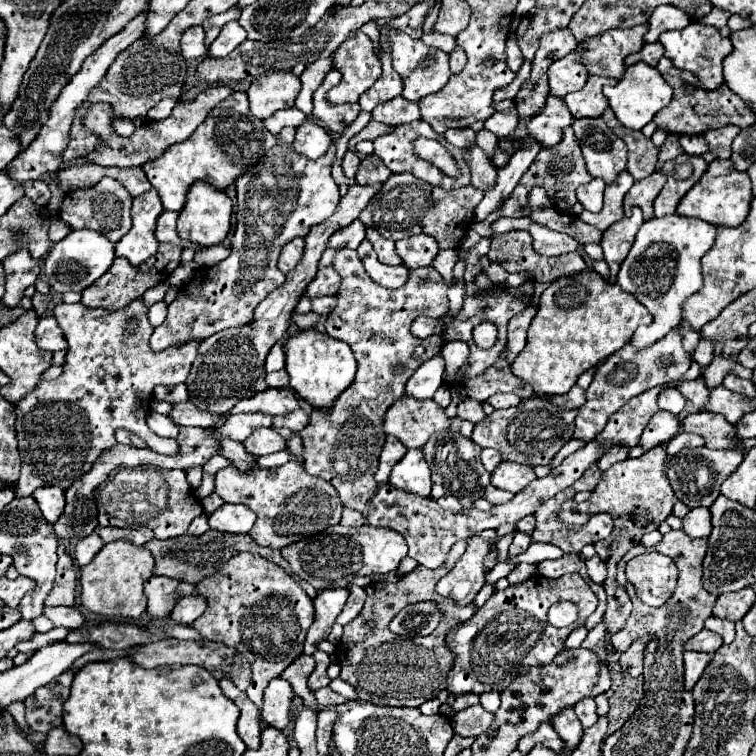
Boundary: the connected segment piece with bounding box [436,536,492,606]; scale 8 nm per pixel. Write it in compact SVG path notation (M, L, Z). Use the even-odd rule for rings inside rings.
M480 536L468 540L468 548L454 568L442 576L436 584L440 596L454 598L460 606L466 606L474 600L478 590L484 586L484 558L492 550L492 544Z

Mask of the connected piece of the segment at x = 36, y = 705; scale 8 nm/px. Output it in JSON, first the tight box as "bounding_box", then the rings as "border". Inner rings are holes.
{"bounding_box":[26,670,76,732],"border":[[[66,670],[58,682],[42,686],[30,698],[26,698],[26,722],[34,732],[48,732],[62,726],[62,706],[70,694],[70,682],[76,670]]]}

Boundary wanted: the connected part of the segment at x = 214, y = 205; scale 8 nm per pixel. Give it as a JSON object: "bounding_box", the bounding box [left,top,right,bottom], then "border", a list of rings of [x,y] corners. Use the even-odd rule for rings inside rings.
{"bounding_box":[178,182,232,246],"border":[[[194,182],[186,194],[184,208],[178,216],[178,234],[184,240],[190,240],[202,246],[220,244],[230,230],[230,214],[232,214],[232,202],[224,190],[216,190],[208,182]]]}

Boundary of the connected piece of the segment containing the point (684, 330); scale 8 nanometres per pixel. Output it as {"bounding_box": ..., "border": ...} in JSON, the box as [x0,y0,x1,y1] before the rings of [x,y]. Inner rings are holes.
{"bounding_box":[678,326,698,352],"border":[[[678,326],[680,334],[682,334],[682,346],[686,352],[694,352],[694,348],[698,346],[698,332],[690,330],[690,326]]]}

